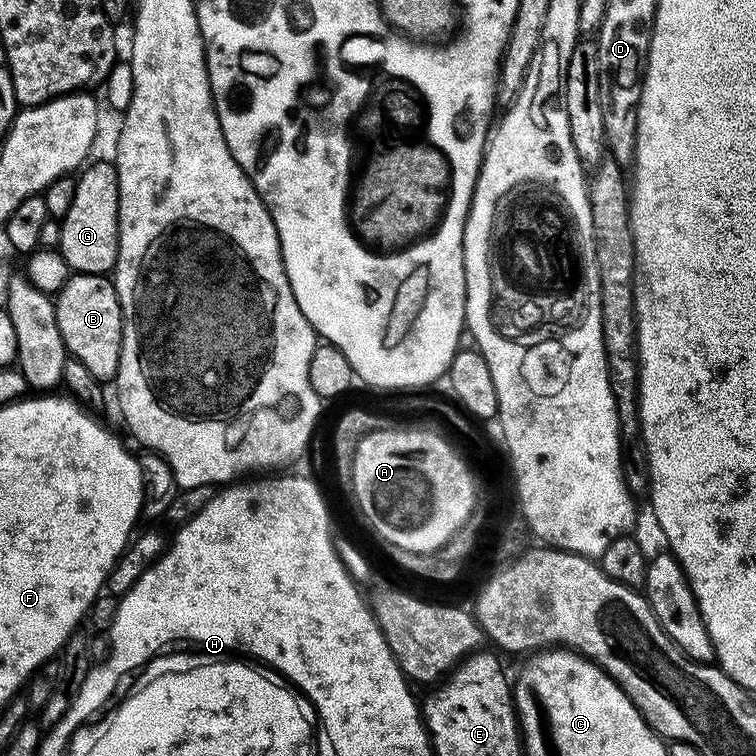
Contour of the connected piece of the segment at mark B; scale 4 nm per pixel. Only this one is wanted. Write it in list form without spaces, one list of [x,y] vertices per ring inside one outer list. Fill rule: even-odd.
[[[72,274],[64,284],[64,289],[55,297],[54,303],[58,314],[58,330],[62,330],[69,357],[80,362],[99,382],[111,381],[120,365],[120,347],[124,345],[124,319],[115,283],[107,275]]]

